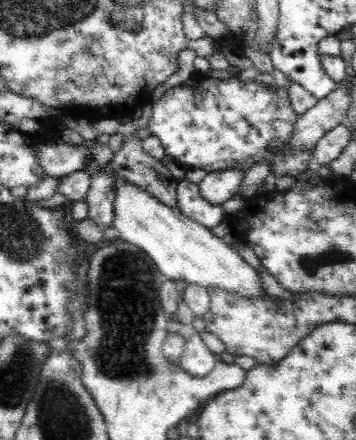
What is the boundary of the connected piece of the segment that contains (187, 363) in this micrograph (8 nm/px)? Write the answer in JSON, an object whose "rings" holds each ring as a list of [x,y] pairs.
{"rings":[[[177,324],[173,328],[185,339],[184,351],[177,364],[191,376],[207,376],[218,362],[215,353],[209,351],[192,325]]]}

